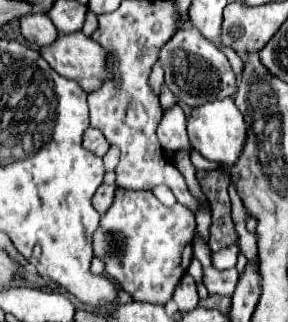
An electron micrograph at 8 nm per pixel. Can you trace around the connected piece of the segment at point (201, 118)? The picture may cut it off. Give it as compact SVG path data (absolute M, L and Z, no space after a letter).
M232 98L206 102L204 106L198 106L192 110L192 116L188 118L188 136L190 136L192 148L196 148L204 158L224 166L232 166L244 150L246 122L240 110L234 106Z

